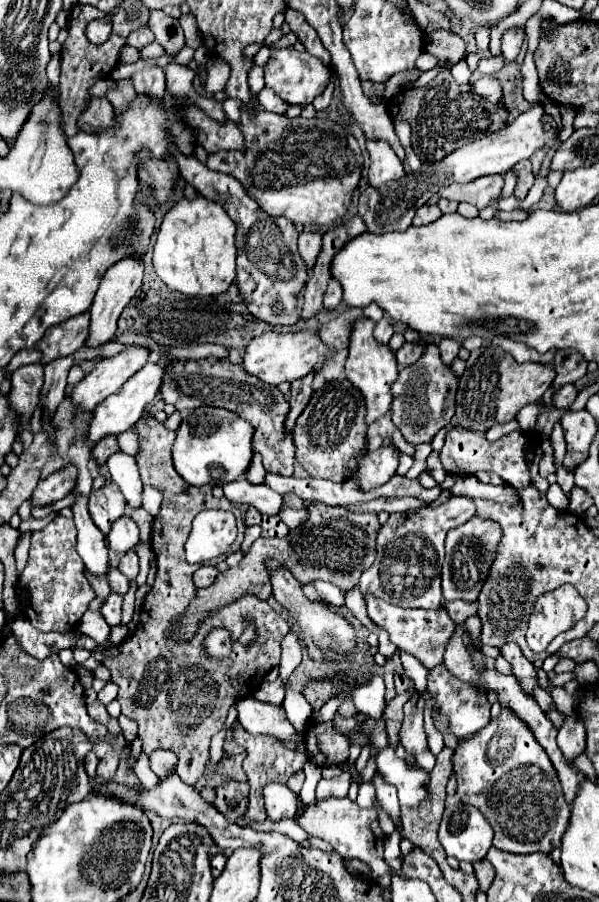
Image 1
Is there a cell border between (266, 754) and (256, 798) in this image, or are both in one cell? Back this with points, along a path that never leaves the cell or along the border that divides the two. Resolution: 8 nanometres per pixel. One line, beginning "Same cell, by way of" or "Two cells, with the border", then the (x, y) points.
Same cell, by way of (256, 778)

